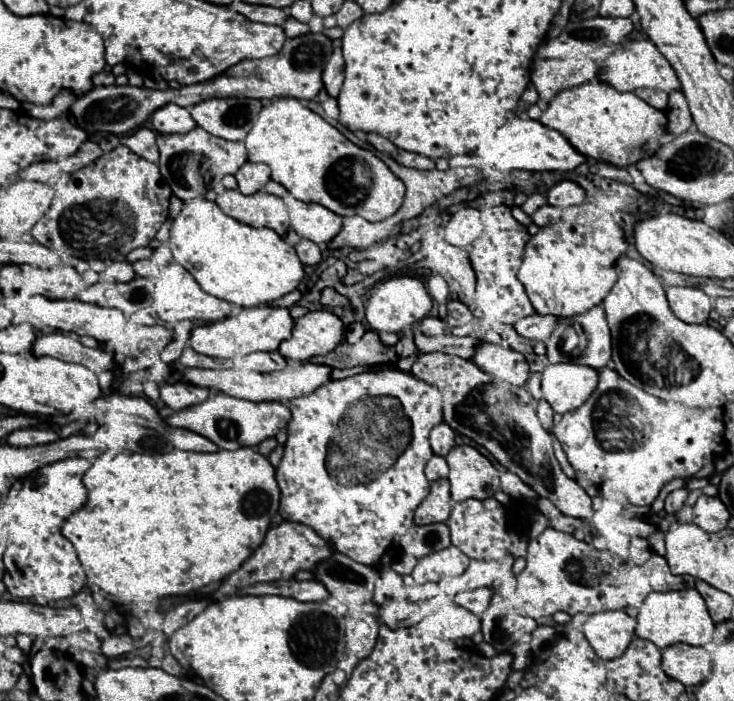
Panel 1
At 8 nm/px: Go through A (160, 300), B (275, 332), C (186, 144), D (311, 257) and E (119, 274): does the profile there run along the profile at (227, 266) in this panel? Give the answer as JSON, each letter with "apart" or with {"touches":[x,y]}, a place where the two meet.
{"A":{"touches":[202,288]},"B":{"touches":[253,306]},"C":{"touches":[194,196]},"D":{"touches":[298,256]},"E":"apart"}

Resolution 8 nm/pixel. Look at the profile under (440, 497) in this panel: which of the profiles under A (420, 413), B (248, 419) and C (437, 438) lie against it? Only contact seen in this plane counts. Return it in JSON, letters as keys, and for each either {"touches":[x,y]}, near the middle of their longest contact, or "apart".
{"A":{"touches":[421,502]},"B":"apart","C":"apart"}

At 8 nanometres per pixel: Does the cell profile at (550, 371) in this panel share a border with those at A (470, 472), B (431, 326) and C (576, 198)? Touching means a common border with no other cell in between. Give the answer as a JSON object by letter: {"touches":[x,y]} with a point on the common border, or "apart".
{"A":"apart","B":"apart","C":"apart"}

